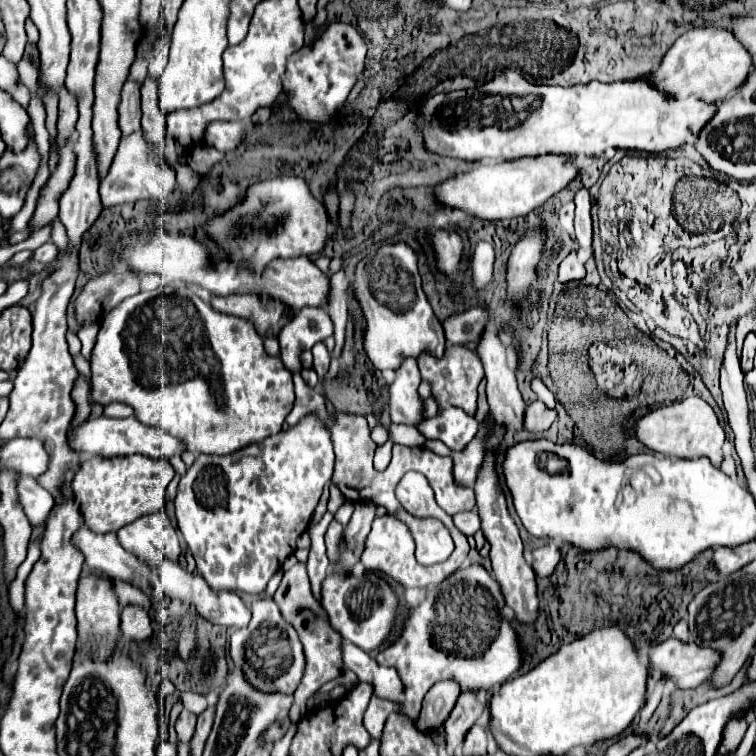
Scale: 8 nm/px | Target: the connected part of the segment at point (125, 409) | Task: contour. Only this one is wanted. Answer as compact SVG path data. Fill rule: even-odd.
M108 404L108 406L104 406L104 414L114 416L114 418L126 418L126 416L132 416L134 410L126 404Z

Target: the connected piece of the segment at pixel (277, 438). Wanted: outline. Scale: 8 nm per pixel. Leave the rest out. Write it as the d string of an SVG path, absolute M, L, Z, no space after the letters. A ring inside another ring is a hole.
M304 416L296 426L282 430L258 444L248 444L230 456L200 454L178 484L174 500L178 528L192 550L196 570L216 590L262 594L272 574L294 554L296 540L308 528L324 484L334 468L334 448L328 424L318 416Z

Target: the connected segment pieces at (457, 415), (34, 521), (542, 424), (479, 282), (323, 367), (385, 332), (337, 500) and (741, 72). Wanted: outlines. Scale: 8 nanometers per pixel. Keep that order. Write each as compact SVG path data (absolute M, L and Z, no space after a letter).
M448 406L440 410L434 418L420 426L422 434L430 440L442 440L450 450L464 448L478 432L478 422L468 416L462 408Z
M22 476L18 482L18 494L22 500L22 506L26 508L26 516L30 516L30 524L36 528L44 528L46 518L54 506L52 494L38 484L36 478Z
M536 400L526 408L526 416L524 416L524 424L526 430L530 432L544 432L552 426L552 422L556 420L556 410L548 408L544 402Z
M478 242L472 254L472 272L474 286L482 290L492 280L492 264L494 264L494 248L486 242Z
M318 342L318 344L314 344L312 354L314 354L314 370L316 370L316 374L318 374L320 380L322 380L322 378L326 376L326 372L328 372L330 352L328 352L328 348L326 348L324 342Z
M404 242L380 246L374 254L356 266L356 298L362 306L366 338L364 348L378 370L398 370L406 358L418 360L422 354L442 358L446 354L446 336L442 322L434 316L418 274L418 258Z
M330 484L330 495L327 503L327 510L335 514L338 508L346 501L344 495L335 484Z
M692 28L682 34L664 56L660 68L652 74L652 82L664 92L678 96L698 96L706 102L722 102L735 95L754 68L748 48L728 28Z

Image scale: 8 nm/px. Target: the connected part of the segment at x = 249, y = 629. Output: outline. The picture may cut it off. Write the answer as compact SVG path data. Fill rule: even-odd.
M272 598L254 600L250 604L250 612L252 620L248 626L236 630L230 638L230 656L234 666L242 670L248 684L258 692L294 694L306 668L304 646L296 628L282 616L278 604Z

